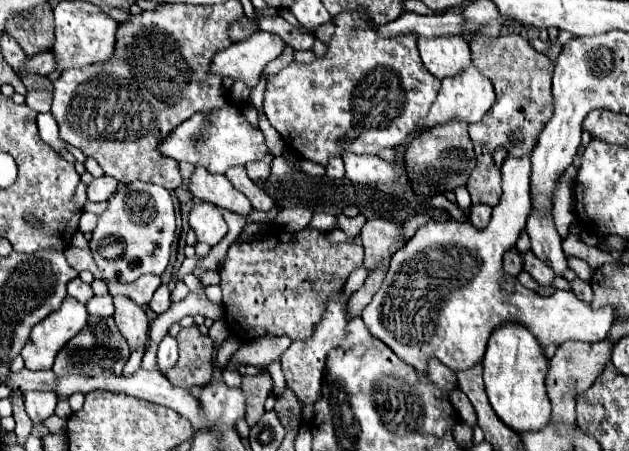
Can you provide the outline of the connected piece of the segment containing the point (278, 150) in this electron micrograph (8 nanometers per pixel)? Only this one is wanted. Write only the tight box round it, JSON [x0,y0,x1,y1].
[258,115,285,156]

